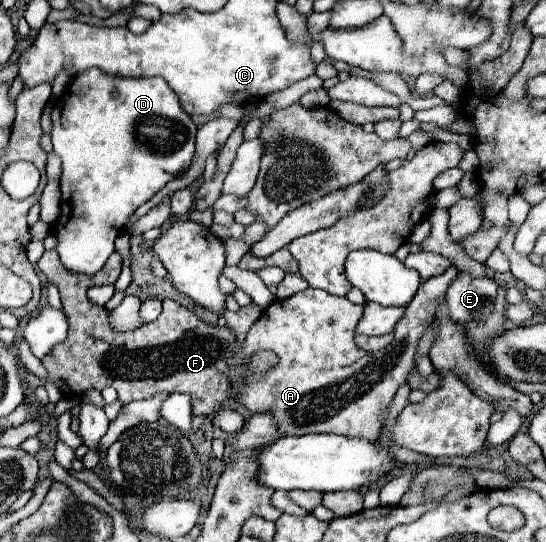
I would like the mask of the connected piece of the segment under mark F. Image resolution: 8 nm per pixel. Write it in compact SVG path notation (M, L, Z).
M44 252L38 260L40 272L44 272L46 278L52 278L52 282L58 286L64 310L70 310L68 338L44 358L44 366L58 390L68 396L76 396L90 388L102 390L112 386L122 404L146 400L160 392L180 392L192 398L192 412L204 416L214 414L228 400L238 402L240 388L230 382L228 370L230 358L240 352L242 342L232 336L228 326L206 324L178 302L164 300L158 320L144 324L140 330L114 332L110 328L108 312L94 306L86 298L86 290L106 282L116 282L120 276L120 266L122 256L118 252L114 252L106 260L104 268L92 276L66 270L58 258L58 252Z

